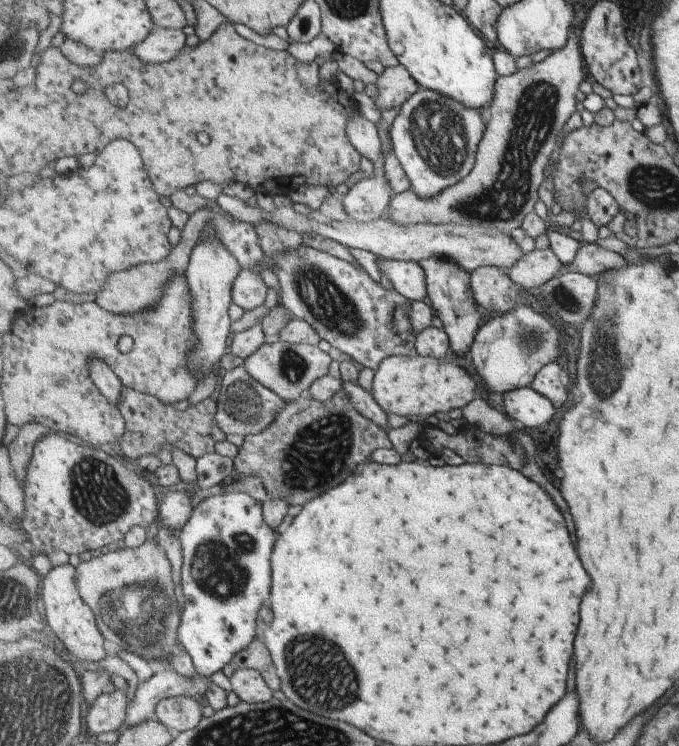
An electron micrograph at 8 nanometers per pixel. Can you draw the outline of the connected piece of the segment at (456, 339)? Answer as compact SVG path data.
M443 258L421 260L420 265L425 269L428 279L428 298L449 334L452 355L463 356L470 351L481 326L481 312L477 308L479 304L471 290L472 272L459 266L457 262Z

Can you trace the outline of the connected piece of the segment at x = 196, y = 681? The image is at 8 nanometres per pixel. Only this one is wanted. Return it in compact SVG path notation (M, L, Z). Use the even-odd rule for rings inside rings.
M176 671L155 673L150 679L139 682L136 694L128 704L127 720L123 728L137 726L155 717L155 708L160 700L176 696L205 694L213 684L209 678L194 672L191 678Z

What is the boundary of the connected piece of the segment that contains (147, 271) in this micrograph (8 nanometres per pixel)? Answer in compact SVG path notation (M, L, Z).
M207 208L190 215L182 231L181 242L177 246L172 247L171 254L160 263L139 264L135 268L115 272L115 274L109 276L105 288L101 292L97 292L95 296L101 308L117 314L139 314L143 310L155 308L161 302L163 294L165 294L165 284L171 282L173 276L177 276L177 274L186 274L193 248L197 246L203 229L212 215L211 210L207 210Z

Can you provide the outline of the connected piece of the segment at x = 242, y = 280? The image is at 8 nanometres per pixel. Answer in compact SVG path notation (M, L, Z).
M245 268L235 280L232 290L234 304L242 309L255 310L261 304L265 304L269 294L267 284L255 269Z

